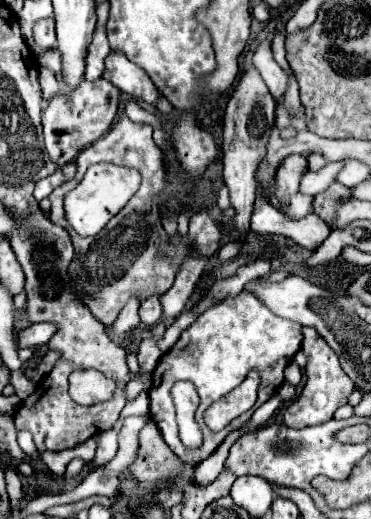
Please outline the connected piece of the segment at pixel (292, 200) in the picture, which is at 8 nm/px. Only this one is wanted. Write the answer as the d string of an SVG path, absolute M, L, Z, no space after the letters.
M290 154L282 160L278 172L276 172L276 200L278 208L284 212L288 218L304 218L308 216L314 208L312 196L300 194L300 178L308 170L308 160L302 154Z

